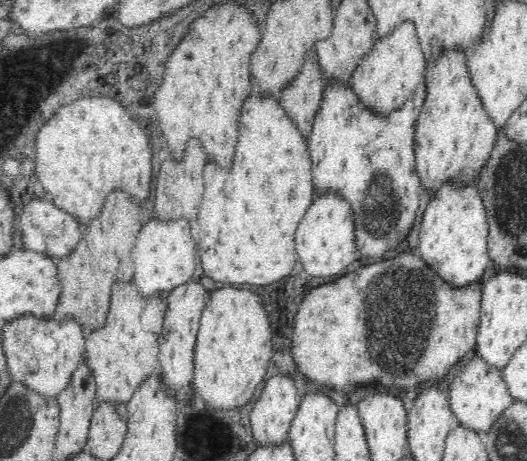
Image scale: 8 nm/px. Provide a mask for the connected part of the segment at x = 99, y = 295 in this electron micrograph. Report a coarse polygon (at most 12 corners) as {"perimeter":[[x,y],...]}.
{"perimeter":[[114,189],[78,249],[56,261],[53,318],[100,329],[132,279],[140,205]]}

